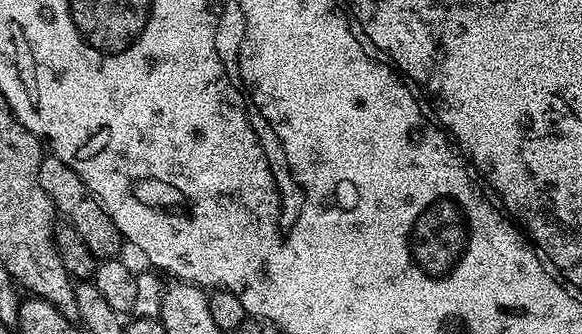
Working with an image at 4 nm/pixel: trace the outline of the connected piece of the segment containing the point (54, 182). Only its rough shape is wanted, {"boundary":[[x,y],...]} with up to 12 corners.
{"boundary":[[52,153],[40,186],[96,260],[124,240],[101,201]]}

